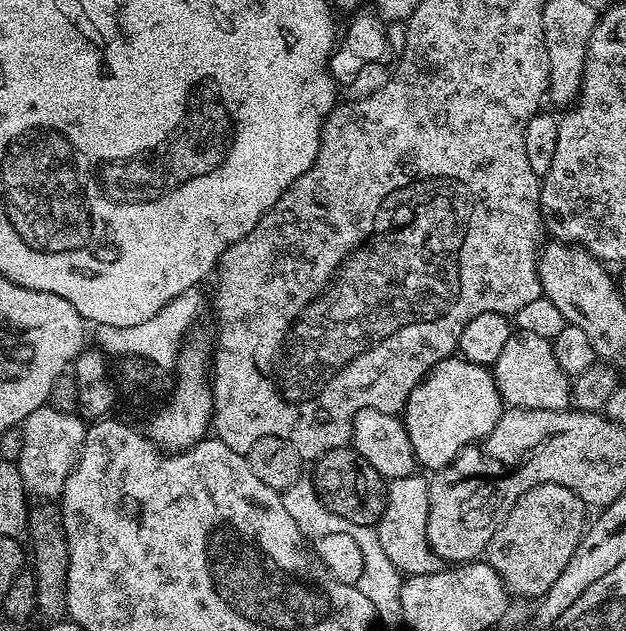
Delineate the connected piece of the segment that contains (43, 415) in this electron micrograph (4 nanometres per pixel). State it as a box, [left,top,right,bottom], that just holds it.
[17,406,88,502]

